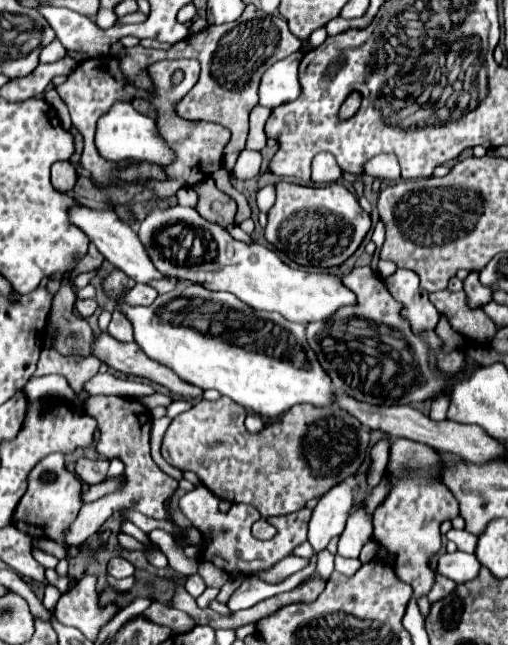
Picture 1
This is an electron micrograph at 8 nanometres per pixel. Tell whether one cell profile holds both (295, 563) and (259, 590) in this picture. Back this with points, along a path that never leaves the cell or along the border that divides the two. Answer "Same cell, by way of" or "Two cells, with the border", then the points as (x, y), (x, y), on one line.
Two cells, with the border (254, 576), (270, 584), (279, 584), (292, 574), (301, 571), (302, 569), (307, 567), (310, 564), (310, 558)

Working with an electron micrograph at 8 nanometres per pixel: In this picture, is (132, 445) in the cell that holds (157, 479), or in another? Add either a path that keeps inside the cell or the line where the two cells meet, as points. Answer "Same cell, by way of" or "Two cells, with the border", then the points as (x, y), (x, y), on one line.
Same cell, by way of (143, 465)

